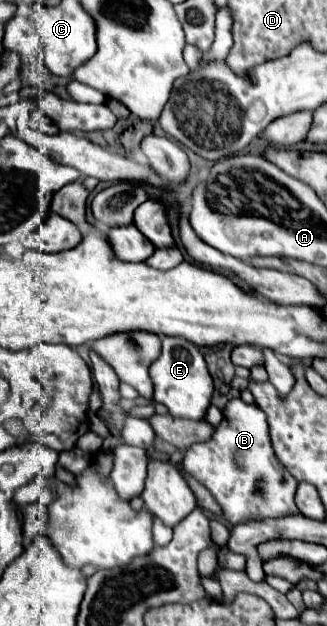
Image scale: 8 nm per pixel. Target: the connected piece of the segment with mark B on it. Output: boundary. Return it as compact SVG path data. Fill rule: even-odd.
M231 399L223 409L223 421L211 439L195 443L185 451L183 467L213 493L215 501L223 507L225 521L231 525L243 523L249 517L263 519L297 513L293 503L297 481L275 457L267 417L257 405Z

